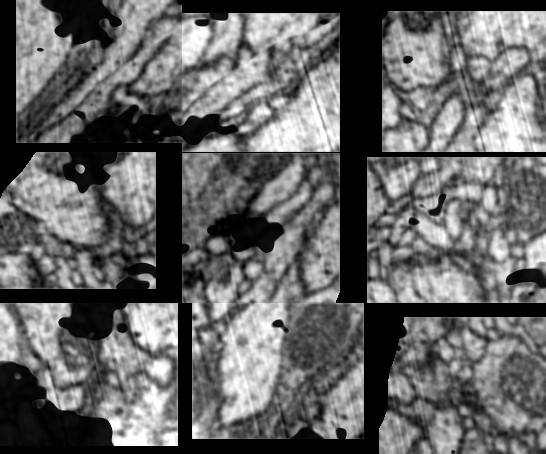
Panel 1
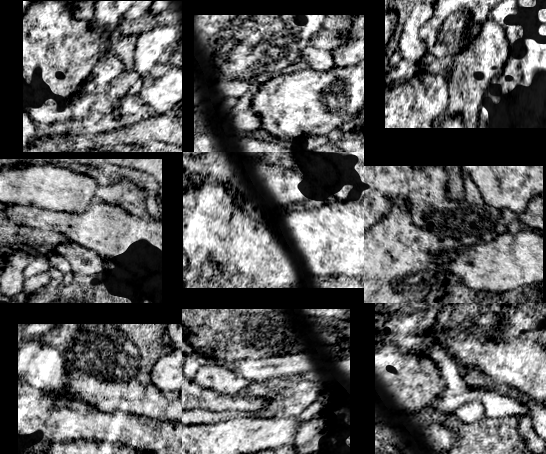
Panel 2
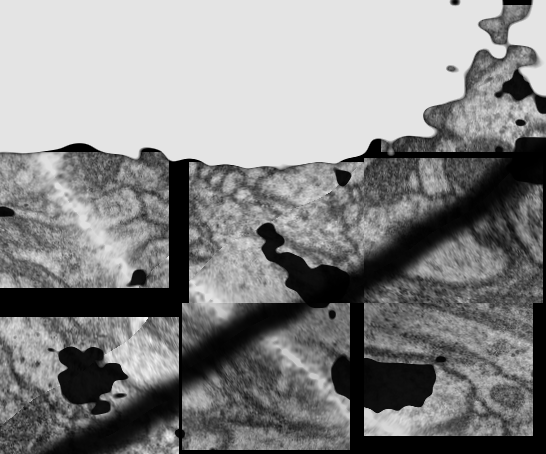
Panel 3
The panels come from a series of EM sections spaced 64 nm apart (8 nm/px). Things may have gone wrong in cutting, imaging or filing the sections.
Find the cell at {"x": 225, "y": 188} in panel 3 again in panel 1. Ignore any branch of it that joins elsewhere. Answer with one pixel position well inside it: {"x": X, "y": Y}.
{"x": 388, "y": 114}

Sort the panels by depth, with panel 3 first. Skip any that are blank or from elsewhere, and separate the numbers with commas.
3, 1, 2

